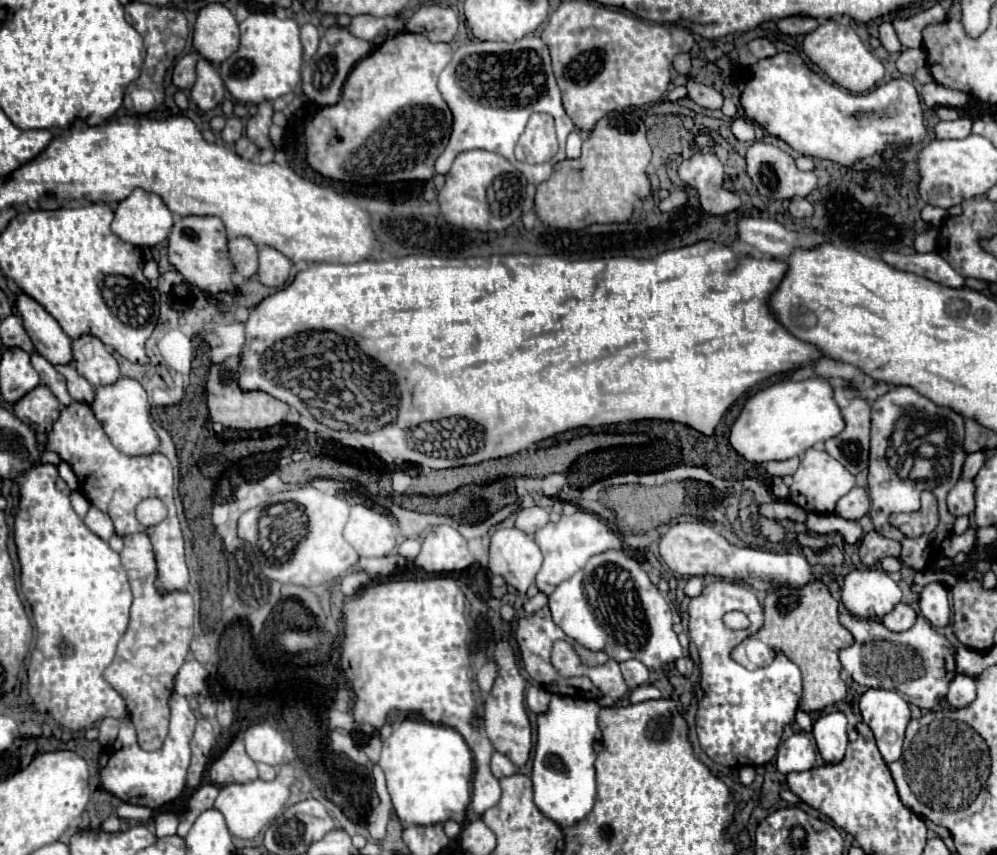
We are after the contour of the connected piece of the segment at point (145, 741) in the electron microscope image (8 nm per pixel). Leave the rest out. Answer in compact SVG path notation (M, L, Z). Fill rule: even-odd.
M144 532L124 536L124 550L120 552L126 568L134 602L130 608L130 624L122 636L112 664L104 678L118 690L128 706L130 718L138 728L138 744L144 750L158 750L168 734L170 708L168 698L174 690L174 674L180 670L192 642L194 604L188 592L158 592L156 588L156 560L150 538Z

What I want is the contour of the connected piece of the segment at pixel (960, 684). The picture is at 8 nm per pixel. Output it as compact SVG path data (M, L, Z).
M956 676L956 678L950 682L946 700L948 700L954 708L968 706L974 698L976 698L974 678L970 678L970 676Z

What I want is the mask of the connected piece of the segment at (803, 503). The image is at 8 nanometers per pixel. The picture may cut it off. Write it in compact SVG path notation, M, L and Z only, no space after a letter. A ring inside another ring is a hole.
M806 450L800 468L794 474L794 482L790 486L790 494L788 500L798 504L802 510L806 512L818 512L818 514L832 514L836 502L848 494L852 488L856 486L854 476L840 464L834 462L834 458L830 458L830 454L826 454L824 450Z

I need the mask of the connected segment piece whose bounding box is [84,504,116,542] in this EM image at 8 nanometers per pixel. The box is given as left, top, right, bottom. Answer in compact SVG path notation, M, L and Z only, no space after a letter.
M90 504L90 510L88 514L84 516L84 524L94 532L98 534L102 540L110 540L116 532L114 532L114 522L110 520L108 514L104 514L102 510L98 510L94 504Z

